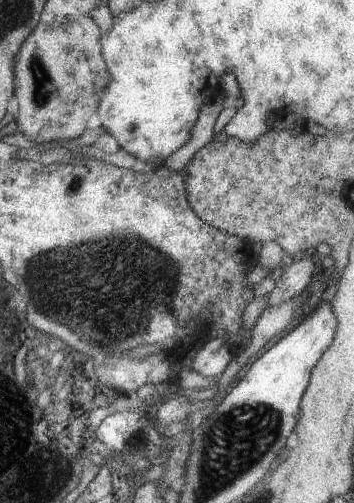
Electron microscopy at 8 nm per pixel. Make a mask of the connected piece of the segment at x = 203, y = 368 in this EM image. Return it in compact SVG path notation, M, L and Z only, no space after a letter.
M216 337L196 351L190 369L206 379L214 380L222 375L233 356L229 343L223 337Z

